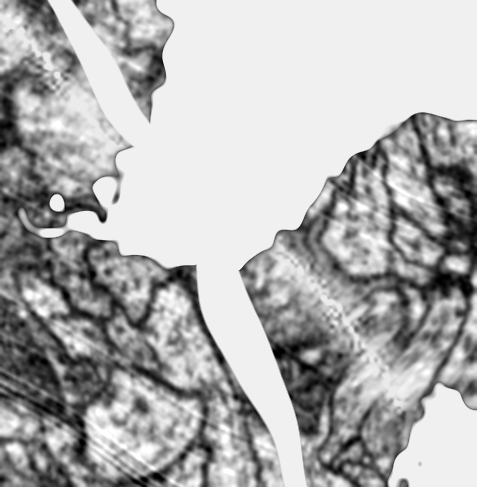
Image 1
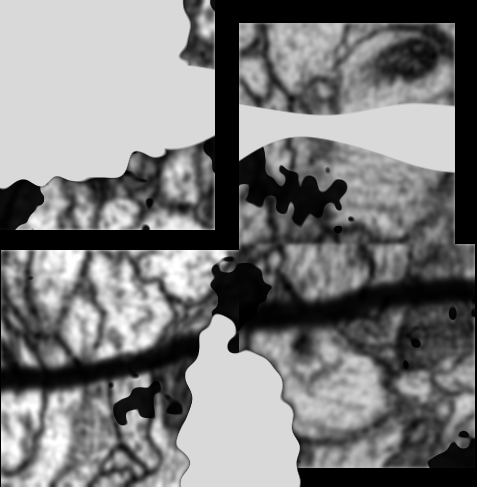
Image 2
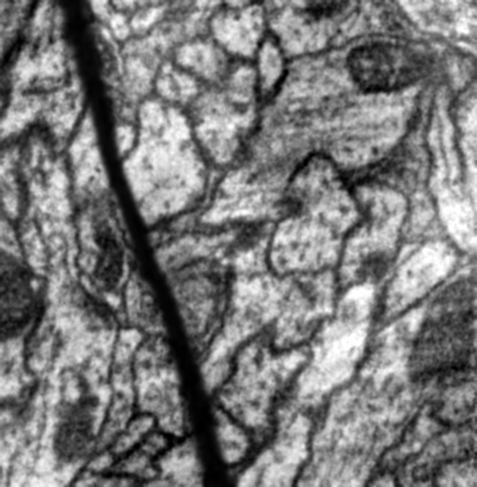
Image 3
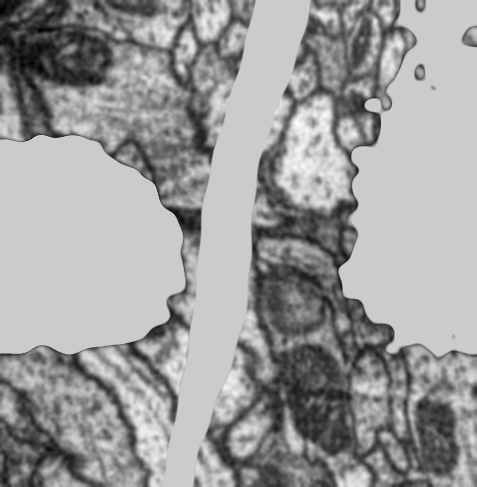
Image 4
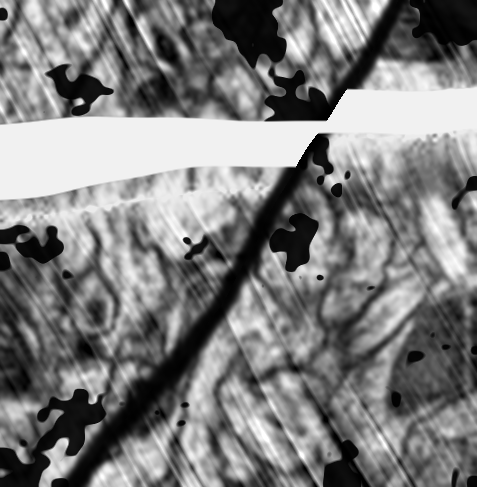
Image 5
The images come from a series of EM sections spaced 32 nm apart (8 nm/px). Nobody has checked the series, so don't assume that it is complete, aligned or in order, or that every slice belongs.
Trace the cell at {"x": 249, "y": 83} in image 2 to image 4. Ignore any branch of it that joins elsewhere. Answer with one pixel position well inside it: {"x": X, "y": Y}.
{"x": 210, "y": 19}

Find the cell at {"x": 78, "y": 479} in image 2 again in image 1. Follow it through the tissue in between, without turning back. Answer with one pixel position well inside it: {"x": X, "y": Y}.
{"x": 377, "y": 428}

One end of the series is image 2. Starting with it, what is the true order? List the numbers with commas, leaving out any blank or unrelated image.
2, 1, 5, 3, 4

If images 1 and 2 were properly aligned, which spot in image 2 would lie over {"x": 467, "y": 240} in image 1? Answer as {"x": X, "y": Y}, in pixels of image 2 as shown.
{"x": 24, "y": 315}

